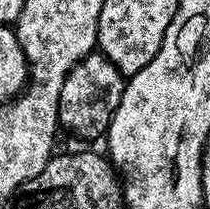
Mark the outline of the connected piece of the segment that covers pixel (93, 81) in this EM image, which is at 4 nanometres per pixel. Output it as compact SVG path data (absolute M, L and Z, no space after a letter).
M92 51L89 56L82 57L69 71L69 75L65 75L65 83L61 86L60 126L79 137L102 138L121 103L124 84L125 75L105 54Z

